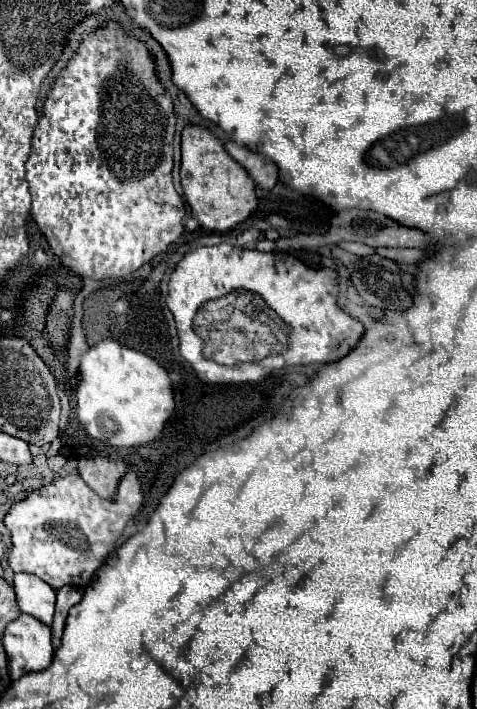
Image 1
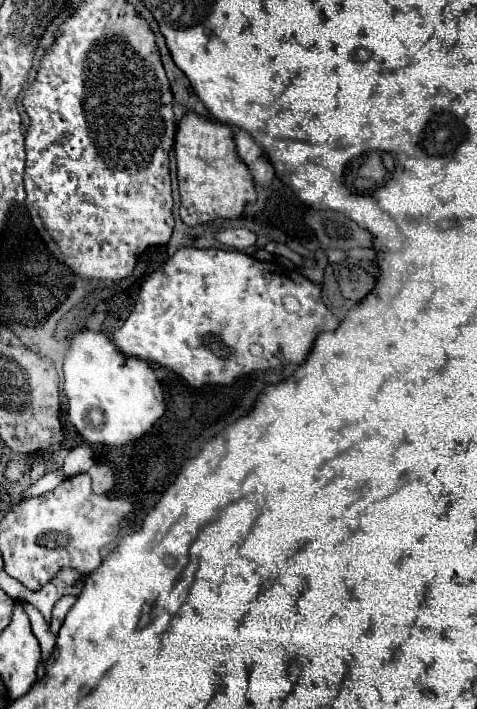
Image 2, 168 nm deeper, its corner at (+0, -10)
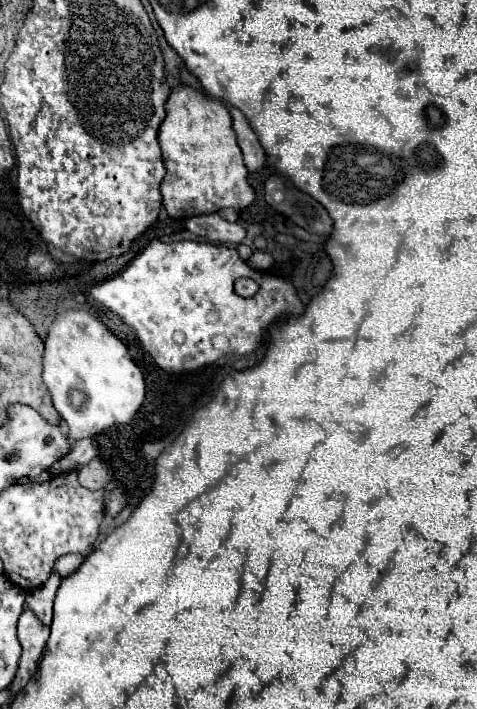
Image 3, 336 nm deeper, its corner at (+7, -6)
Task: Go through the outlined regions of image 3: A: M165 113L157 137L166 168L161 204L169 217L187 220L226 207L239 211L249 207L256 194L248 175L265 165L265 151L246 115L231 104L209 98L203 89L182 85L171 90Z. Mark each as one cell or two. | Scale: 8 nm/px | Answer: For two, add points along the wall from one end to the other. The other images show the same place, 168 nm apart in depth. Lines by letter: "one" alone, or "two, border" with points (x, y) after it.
A: two, border (227, 104), (235, 140), (243, 164), (249, 172)

